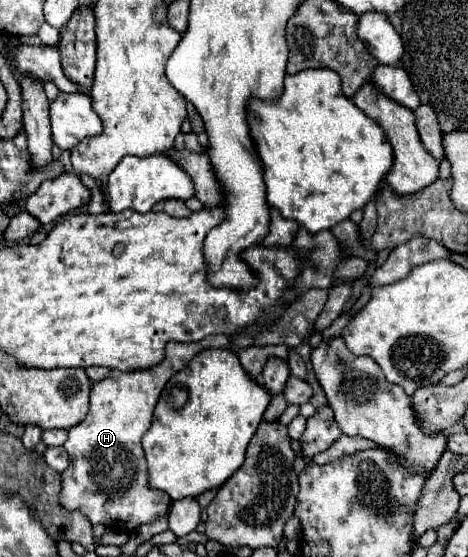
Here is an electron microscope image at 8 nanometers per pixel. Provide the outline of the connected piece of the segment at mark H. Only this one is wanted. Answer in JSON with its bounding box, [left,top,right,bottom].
[60,335,230,533]

